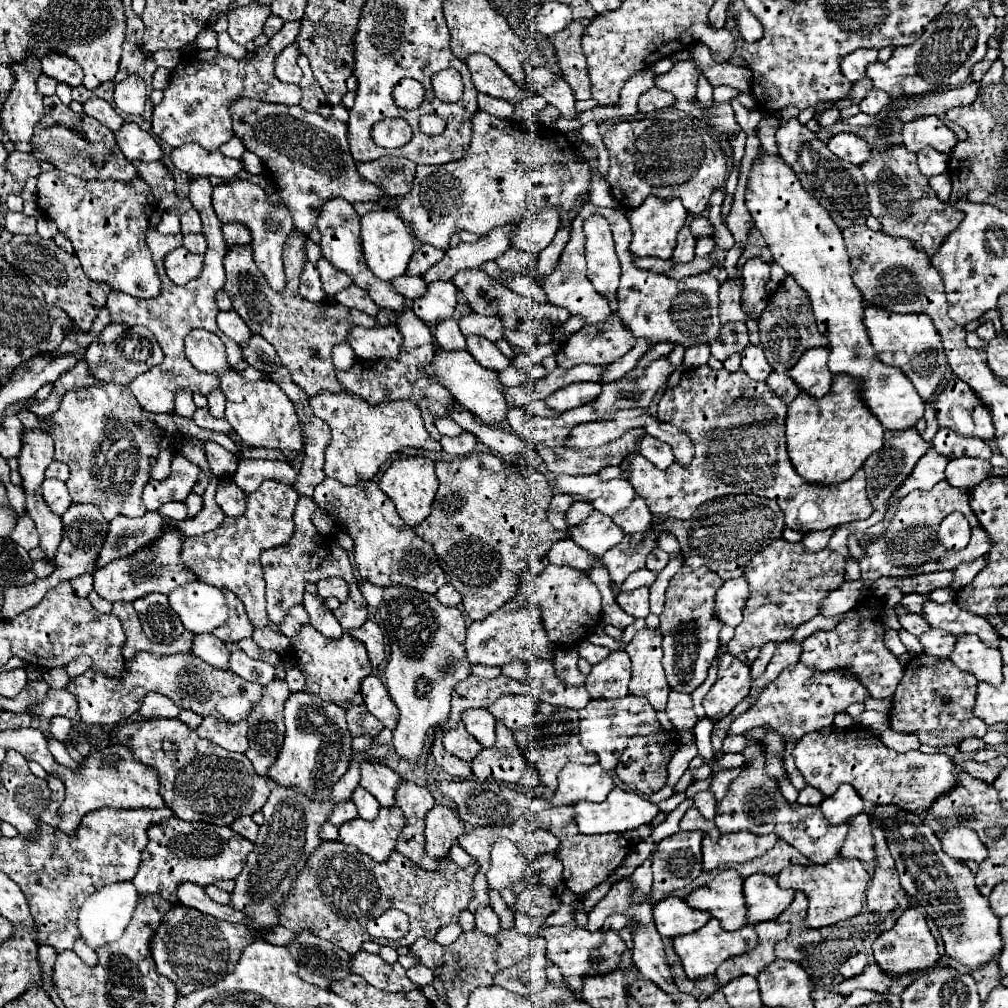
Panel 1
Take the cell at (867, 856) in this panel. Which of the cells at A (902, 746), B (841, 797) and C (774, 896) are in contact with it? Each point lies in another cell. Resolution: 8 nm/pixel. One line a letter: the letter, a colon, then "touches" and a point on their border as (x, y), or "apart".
A: apart
B: touches (855, 815)
C: apart

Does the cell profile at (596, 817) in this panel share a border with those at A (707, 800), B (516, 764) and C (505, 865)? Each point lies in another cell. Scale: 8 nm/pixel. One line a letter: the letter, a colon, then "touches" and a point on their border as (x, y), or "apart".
A: apart
B: apart
C: apart

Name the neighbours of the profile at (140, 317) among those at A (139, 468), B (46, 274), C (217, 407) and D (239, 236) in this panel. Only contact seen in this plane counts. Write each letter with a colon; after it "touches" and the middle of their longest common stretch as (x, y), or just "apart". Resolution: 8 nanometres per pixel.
A: touches (135, 397)
B: touches (108, 297)
C: touches (212, 390)
D: touches (222, 237)

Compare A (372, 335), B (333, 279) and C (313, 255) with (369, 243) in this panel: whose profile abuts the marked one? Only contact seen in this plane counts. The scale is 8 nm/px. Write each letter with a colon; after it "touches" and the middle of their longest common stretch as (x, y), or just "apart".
A: apart
B: apart
C: apart

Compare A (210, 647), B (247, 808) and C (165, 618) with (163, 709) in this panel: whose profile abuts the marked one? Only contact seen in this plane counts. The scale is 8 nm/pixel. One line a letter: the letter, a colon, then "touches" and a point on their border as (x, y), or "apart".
A: apart
B: touches (162, 718)
C: apart

